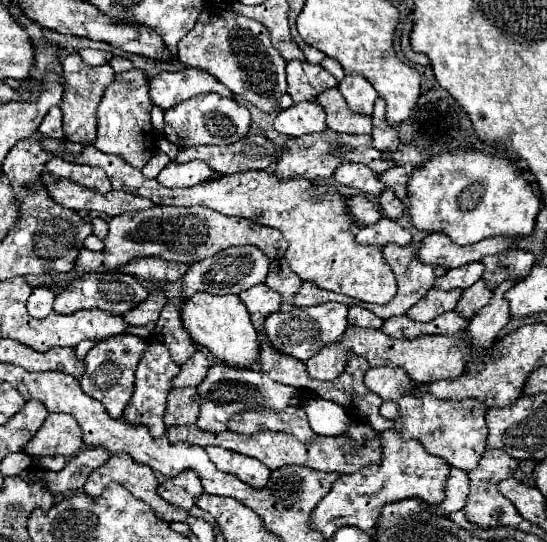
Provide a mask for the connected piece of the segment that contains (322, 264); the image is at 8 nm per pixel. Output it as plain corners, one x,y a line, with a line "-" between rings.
44,138
42,140
46,150
52,154
62,156
72,162
100,166
108,174
112,188
126,190
136,196
150,198
154,204
166,206
208,206
224,216
240,216
246,220
254,220
260,226
276,228
288,240
288,256
286,262
294,274
302,280
316,282
320,288
340,292
344,296
358,298
362,302
374,304
388,304
396,296
396,278
390,266
384,262
380,246
360,246
352,234
354,218
348,212
346,196
338,192
336,186
326,184
324,180
306,180
306,178
286,178
280,180
270,172
242,172
232,176
222,176
218,180
204,182
192,188
164,188
158,180
148,180
144,174
130,166
120,156
108,156
88,146
82,154
70,156
64,152
60,140

